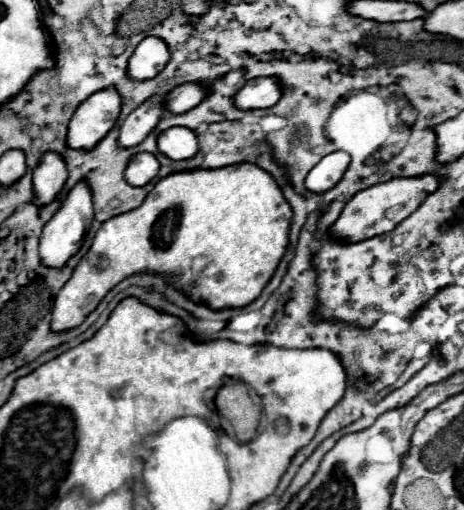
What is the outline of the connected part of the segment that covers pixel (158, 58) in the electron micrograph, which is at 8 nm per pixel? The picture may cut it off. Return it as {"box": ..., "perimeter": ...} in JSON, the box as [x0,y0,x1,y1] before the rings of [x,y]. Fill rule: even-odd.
{"box":[127,37,169,81],"perimeter":[[[159,37],[143,39],[129,59],[127,75],[133,81],[153,79],[169,61],[169,49]]]}

